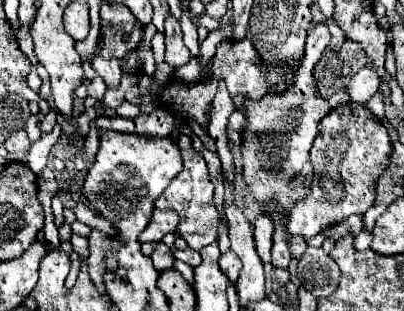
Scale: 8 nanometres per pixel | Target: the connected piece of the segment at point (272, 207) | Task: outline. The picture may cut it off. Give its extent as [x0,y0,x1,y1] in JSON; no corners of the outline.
[242,24,332,224]

